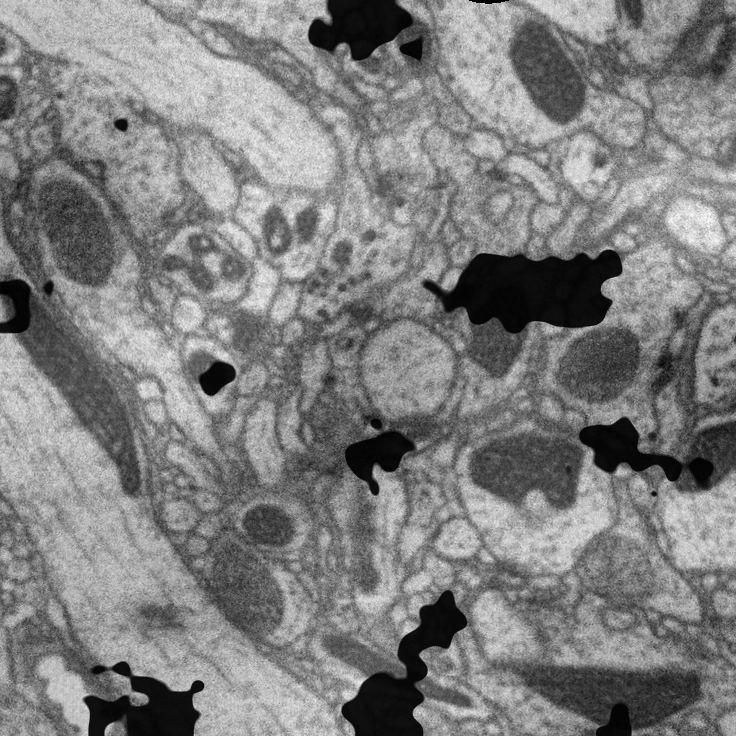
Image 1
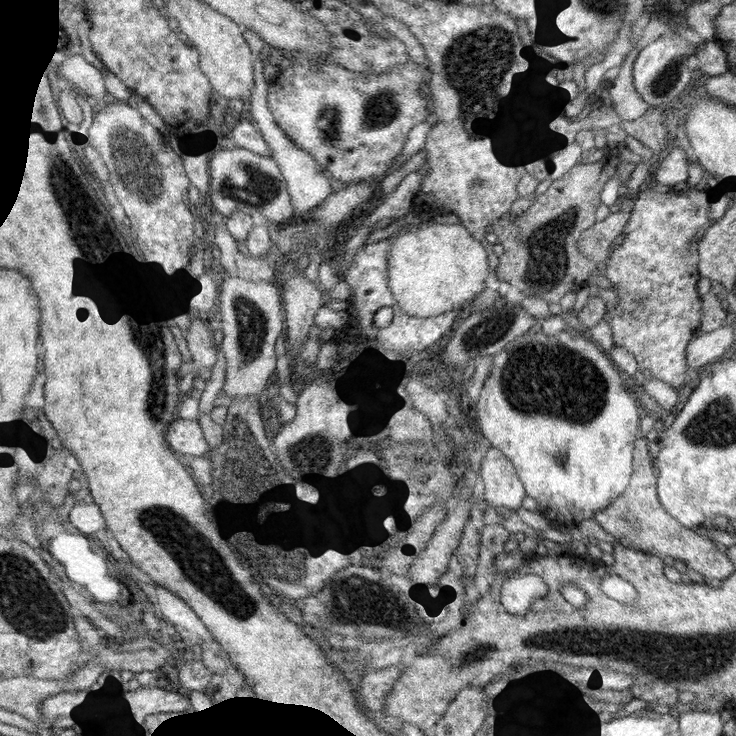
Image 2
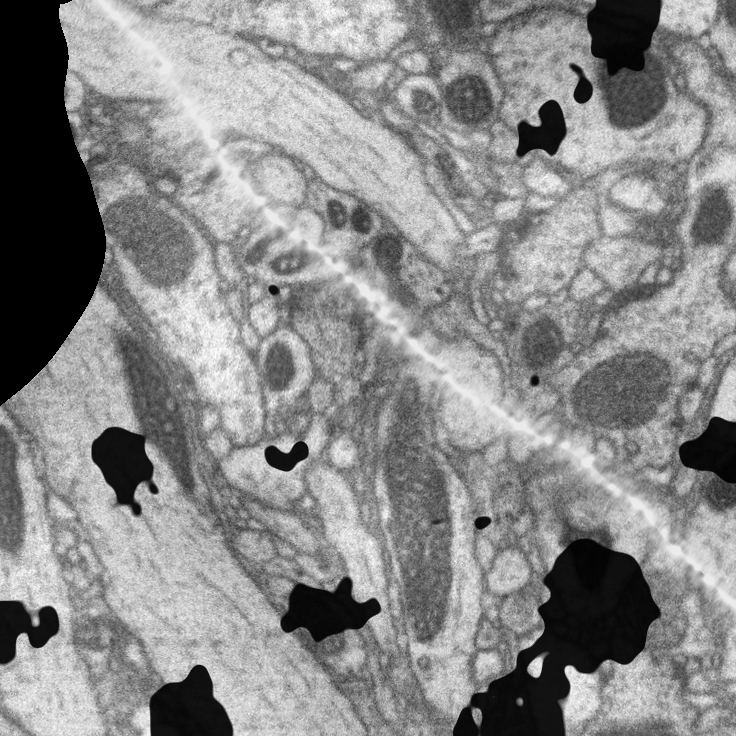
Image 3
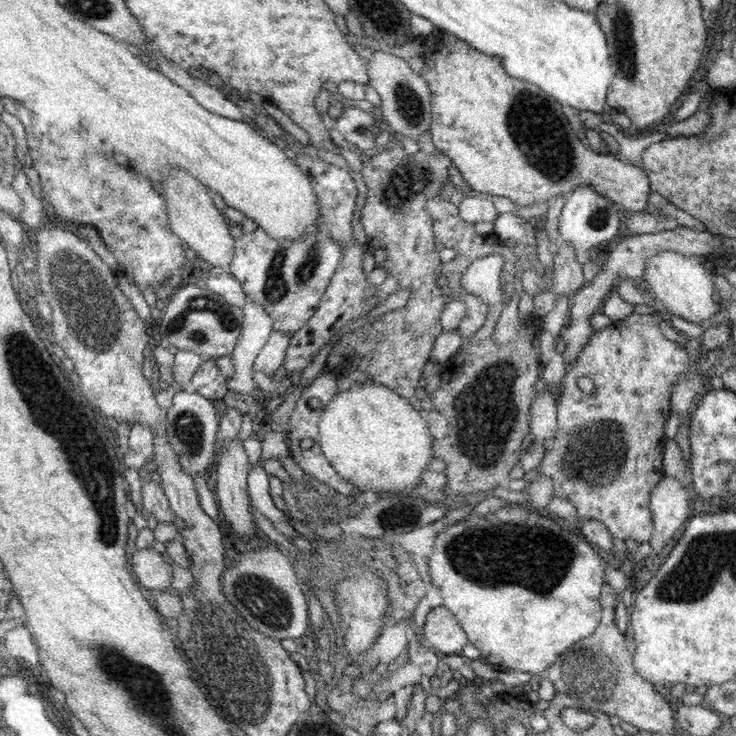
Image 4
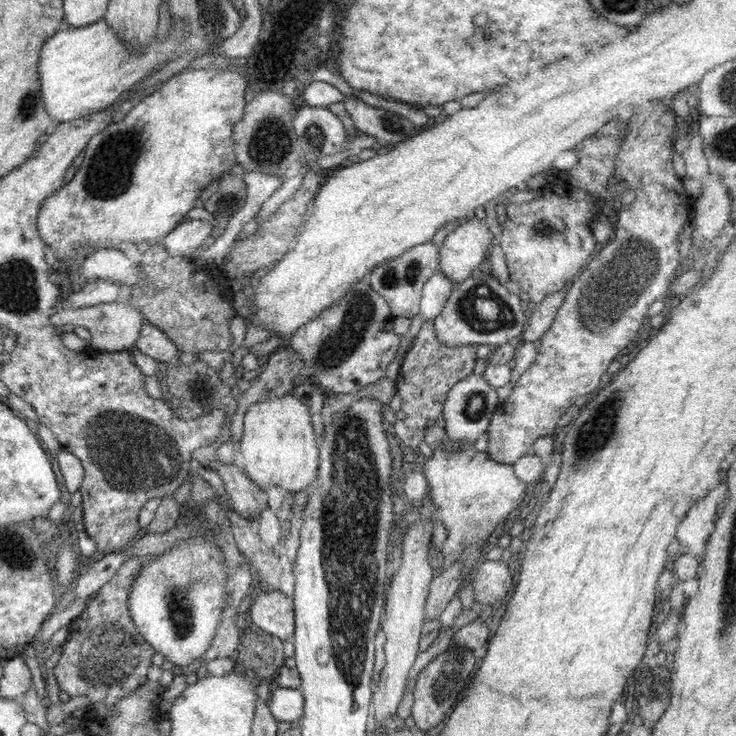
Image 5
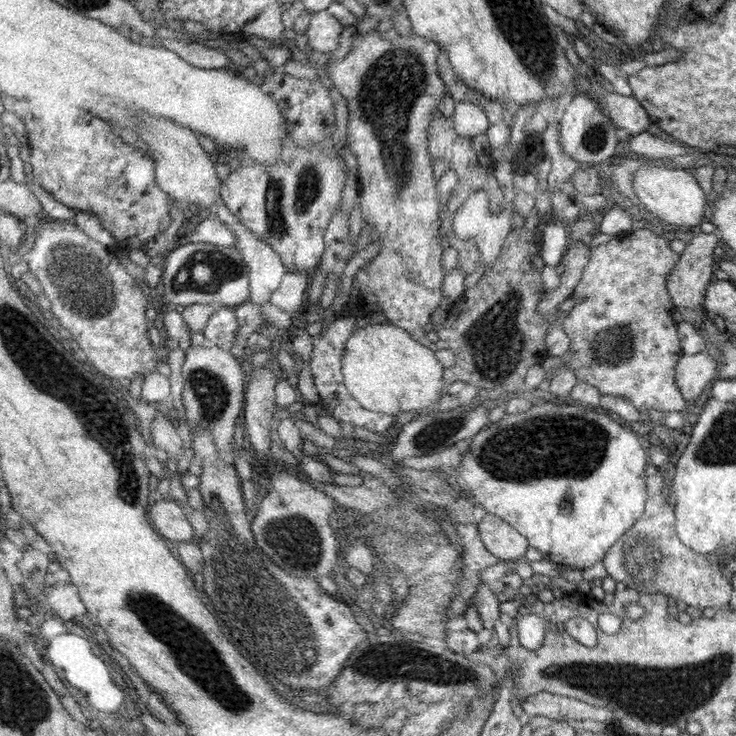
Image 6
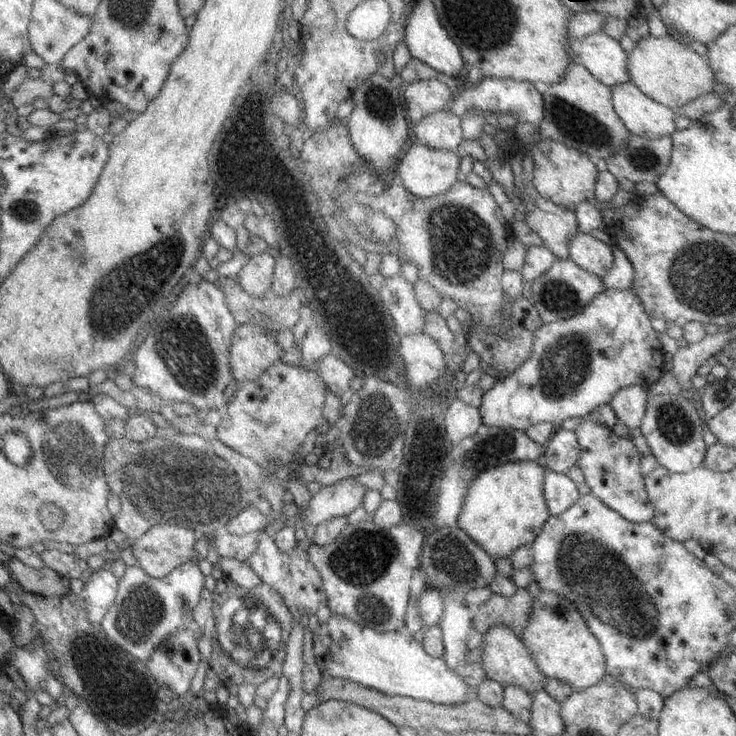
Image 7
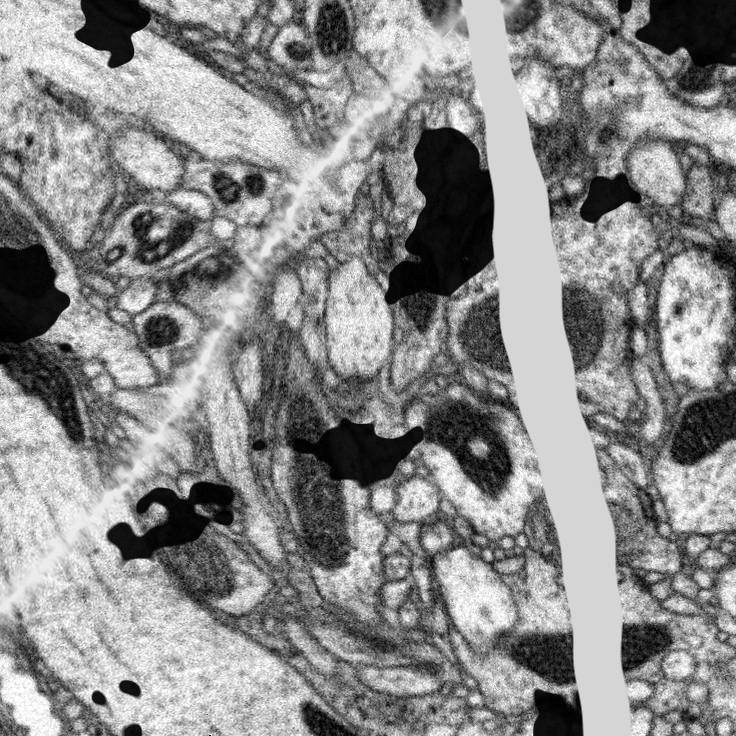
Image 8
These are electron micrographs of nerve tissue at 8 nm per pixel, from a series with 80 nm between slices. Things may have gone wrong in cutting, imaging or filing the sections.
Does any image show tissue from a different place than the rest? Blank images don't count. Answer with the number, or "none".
7

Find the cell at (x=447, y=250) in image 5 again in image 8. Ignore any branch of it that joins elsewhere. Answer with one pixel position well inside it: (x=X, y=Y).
(x=145, y=155)

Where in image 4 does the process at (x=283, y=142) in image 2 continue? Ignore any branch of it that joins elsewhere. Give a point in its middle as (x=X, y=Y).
(x=257, y=332)

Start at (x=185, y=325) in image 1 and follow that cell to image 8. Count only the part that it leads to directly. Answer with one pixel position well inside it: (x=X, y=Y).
(x=139, y=297)

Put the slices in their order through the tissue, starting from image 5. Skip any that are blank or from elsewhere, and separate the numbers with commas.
5, 3, 8, 1, 4, 6, 2

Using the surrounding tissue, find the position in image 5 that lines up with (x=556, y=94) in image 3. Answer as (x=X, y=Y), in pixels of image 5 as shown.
(x=191, y=147)

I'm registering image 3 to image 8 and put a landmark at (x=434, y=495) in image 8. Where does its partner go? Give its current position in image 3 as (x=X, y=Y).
(x=528, y=568)

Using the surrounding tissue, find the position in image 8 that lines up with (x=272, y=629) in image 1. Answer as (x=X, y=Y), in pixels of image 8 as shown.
(x=221, y=600)

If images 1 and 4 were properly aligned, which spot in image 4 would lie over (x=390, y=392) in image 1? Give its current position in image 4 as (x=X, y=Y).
(x=362, y=467)

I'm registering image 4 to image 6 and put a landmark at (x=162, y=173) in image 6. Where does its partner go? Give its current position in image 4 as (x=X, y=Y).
(x=168, y=210)

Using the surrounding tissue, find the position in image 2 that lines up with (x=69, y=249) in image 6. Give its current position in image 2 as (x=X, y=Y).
(x=127, y=127)

